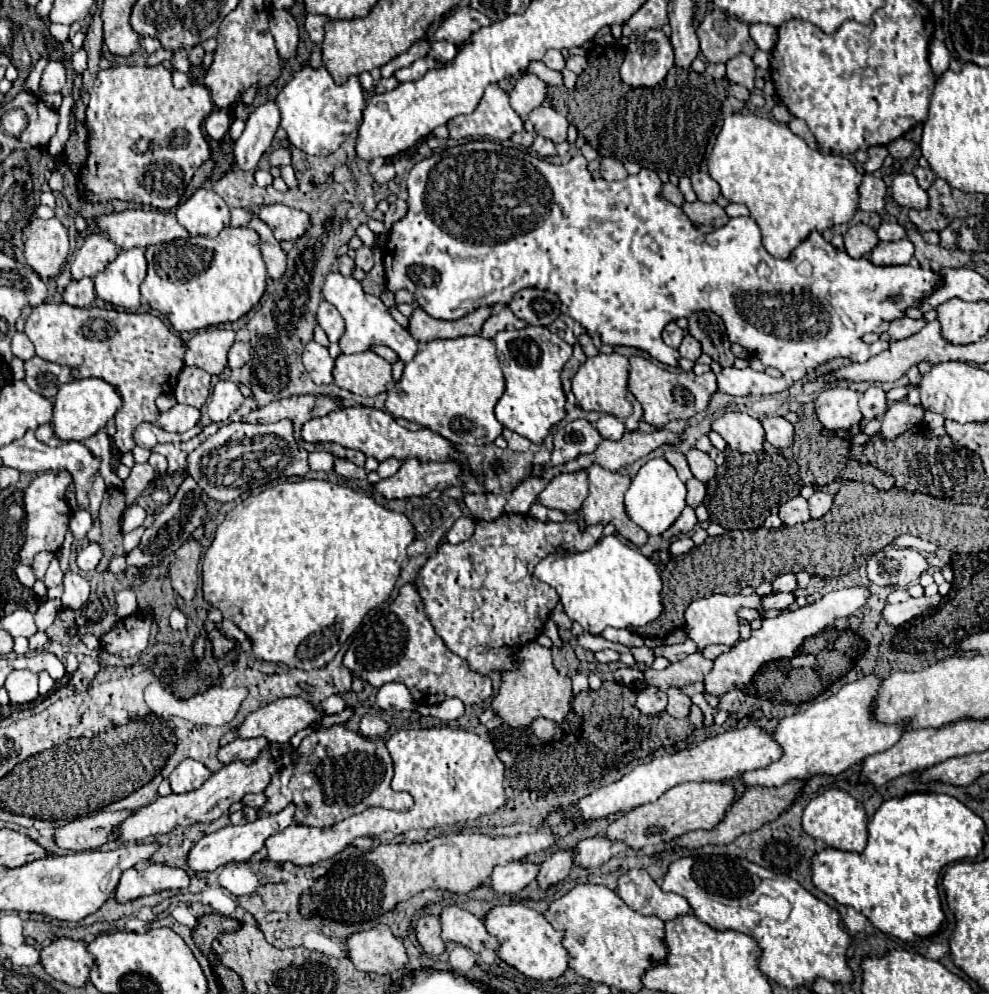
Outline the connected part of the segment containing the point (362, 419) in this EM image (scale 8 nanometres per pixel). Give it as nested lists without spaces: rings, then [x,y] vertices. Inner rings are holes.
[[[348,406],[334,410],[322,418],[312,418],[302,426],[300,432],[304,442],[334,442],[344,448],[360,450],[366,456],[376,458],[378,462],[394,456],[400,460],[408,458],[420,458],[424,462],[444,462],[450,460],[448,452],[452,450],[452,444],[444,440],[440,434],[432,432],[430,428],[420,428],[418,432],[410,432],[402,428],[394,416],[390,416],[384,410],[376,410],[370,406]]]

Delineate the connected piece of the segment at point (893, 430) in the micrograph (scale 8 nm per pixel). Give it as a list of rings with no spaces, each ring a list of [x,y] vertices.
[[[894,402],[886,410],[882,418],[882,434],[888,440],[894,440],[898,434],[910,430],[924,418],[924,408],[922,406],[912,406],[908,402]]]

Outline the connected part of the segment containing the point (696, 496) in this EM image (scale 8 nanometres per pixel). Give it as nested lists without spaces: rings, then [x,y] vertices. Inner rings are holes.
[[[690,478],[690,480],[686,482],[686,488],[688,488],[688,498],[686,498],[688,506],[692,506],[692,508],[698,508],[698,506],[702,504],[704,496],[706,496],[706,486],[704,486],[700,480],[696,480],[696,478]]]

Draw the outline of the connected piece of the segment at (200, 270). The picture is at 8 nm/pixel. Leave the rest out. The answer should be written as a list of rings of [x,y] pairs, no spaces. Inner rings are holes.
[[[224,228],[216,238],[194,236],[188,240],[170,240],[146,248],[148,276],[140,286],[144,300],[152,310],[164,314],[176,332],[192,332],[208,326],[234,322],[244,316],[264,294],[266,268],[258,248],[258,236],[250,228]]]

